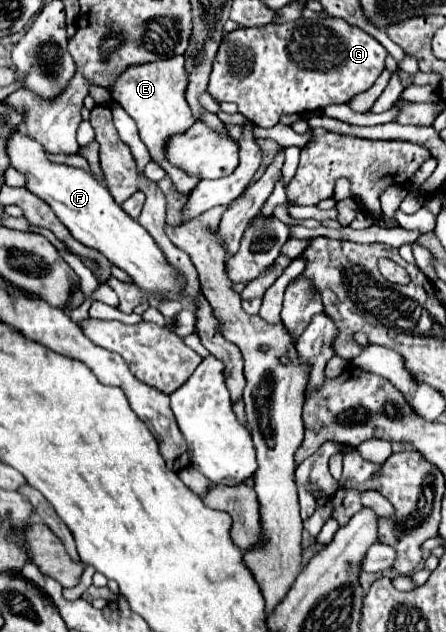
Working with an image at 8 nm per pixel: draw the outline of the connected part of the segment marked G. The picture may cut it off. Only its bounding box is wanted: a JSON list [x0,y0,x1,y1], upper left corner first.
[208,18,386,128]

